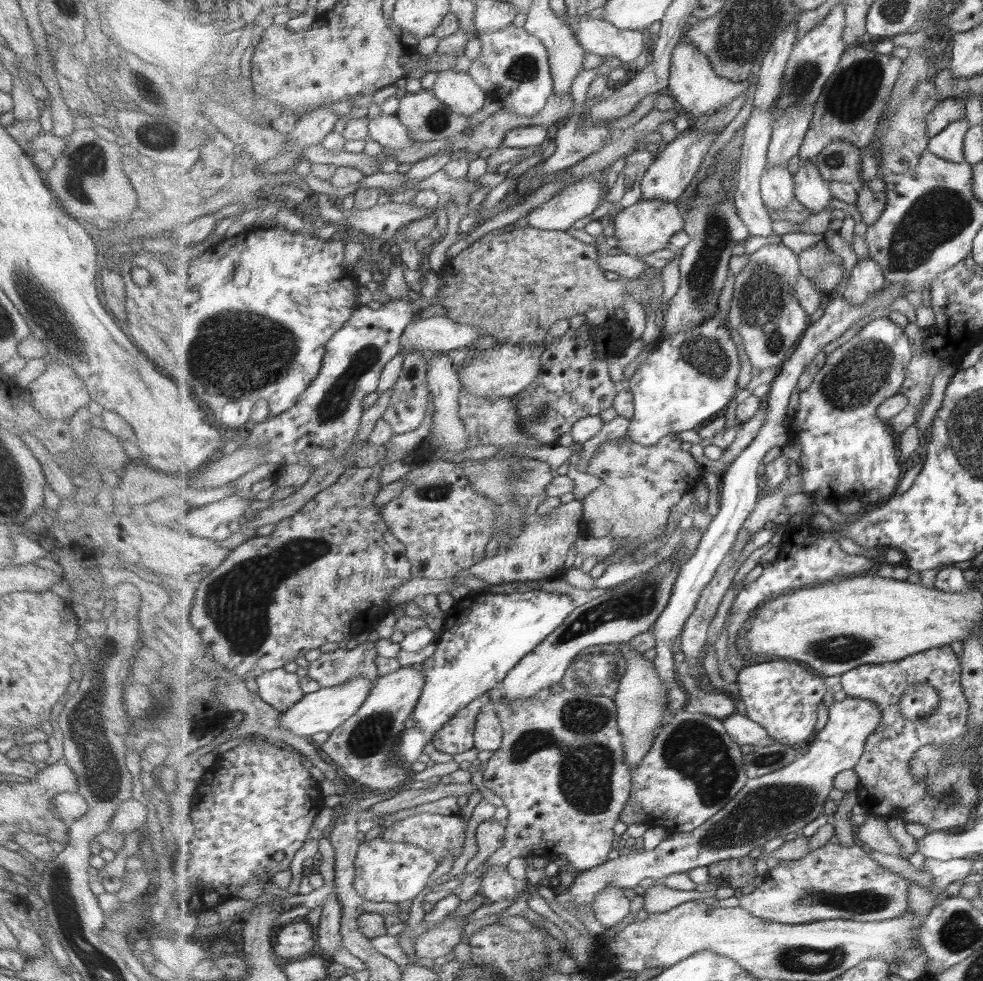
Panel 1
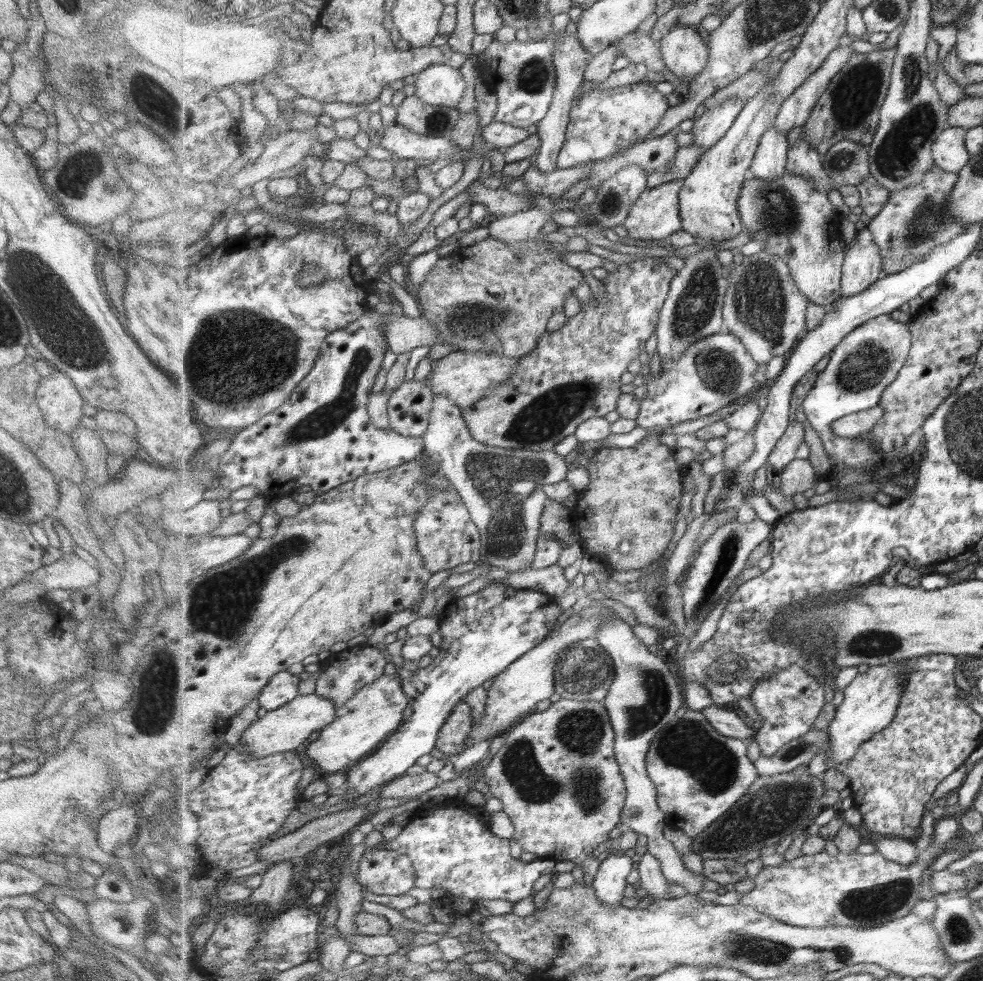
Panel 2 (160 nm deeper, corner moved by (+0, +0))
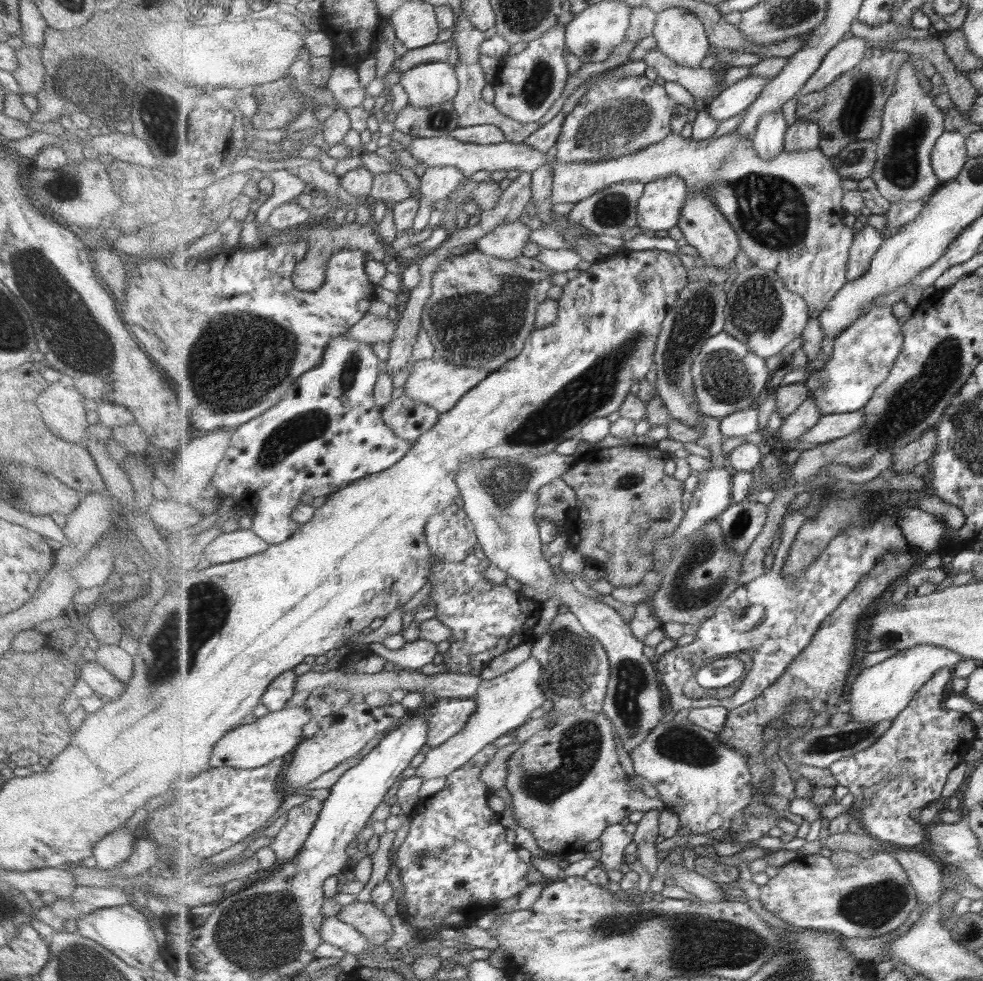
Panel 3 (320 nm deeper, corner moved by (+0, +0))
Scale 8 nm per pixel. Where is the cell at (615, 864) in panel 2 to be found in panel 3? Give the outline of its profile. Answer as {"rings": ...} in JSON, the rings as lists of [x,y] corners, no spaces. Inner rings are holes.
{"rings":[[[623,824],[610,826],[602,834],[600,839],[602,843],[600,847],[602,862],[605,870],[619,870],[623,858],[625,858],[625,848],[634,842],[633,833],[630,834],[625,830]]]}

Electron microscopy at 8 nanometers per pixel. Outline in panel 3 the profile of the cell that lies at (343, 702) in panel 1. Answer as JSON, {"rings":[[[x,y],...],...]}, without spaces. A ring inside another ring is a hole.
{"rings":[[[303,706],[285,707],[279,712],[268,712],[265,716],[257,718],[251,724],[239,726],[230,731],[222,740],[219,740],[211,757],[210,765],[213,768],[231,766],[233,768],[255,769],[267,766],[276,758],[290,756],[290,754],[305,740],[303,726],[313,722],[315,716],[310,714],[310,708]]]}

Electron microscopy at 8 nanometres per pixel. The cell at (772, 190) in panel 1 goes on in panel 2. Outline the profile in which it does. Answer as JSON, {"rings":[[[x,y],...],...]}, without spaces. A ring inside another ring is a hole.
{"rings":[[[772,127],[765,132],[761,140],[749,175],[761,178],[761,180],[769,180],[769,182],[785,176],[788,173],[786,164],[789,152],[787,134]]]}

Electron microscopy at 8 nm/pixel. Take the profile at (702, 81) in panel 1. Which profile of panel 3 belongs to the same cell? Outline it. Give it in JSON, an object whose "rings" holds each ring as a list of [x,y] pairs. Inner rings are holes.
{"rings":[[[683,7],[662,10],[653,36],[659,50],[683,66],[699,67],[711,52],[706,25]]]}

